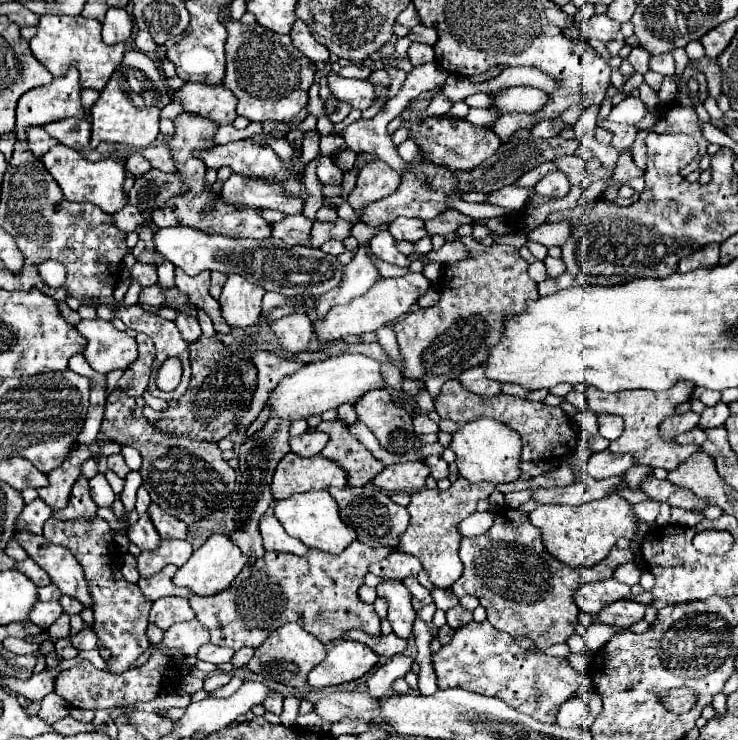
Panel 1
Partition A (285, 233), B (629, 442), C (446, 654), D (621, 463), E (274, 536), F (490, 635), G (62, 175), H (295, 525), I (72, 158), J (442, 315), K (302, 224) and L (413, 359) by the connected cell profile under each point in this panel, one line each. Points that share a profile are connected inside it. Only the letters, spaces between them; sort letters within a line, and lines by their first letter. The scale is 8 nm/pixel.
A K
B
C F
D
E
G I
H
J L

